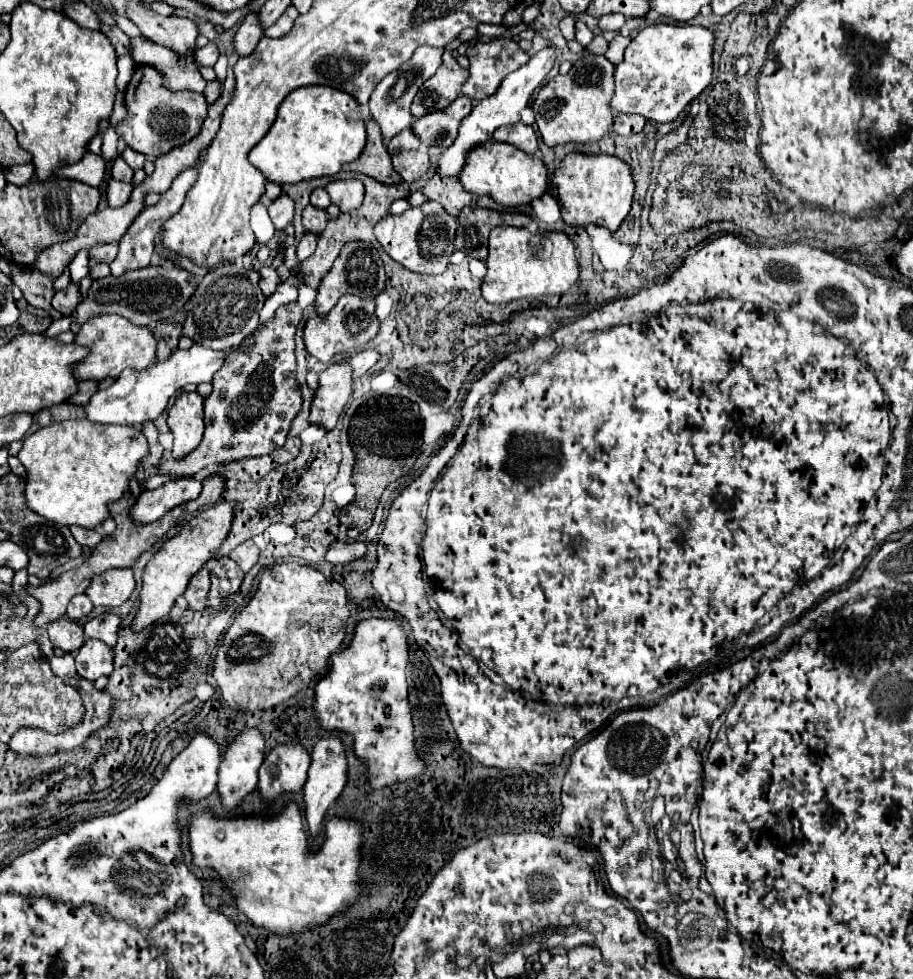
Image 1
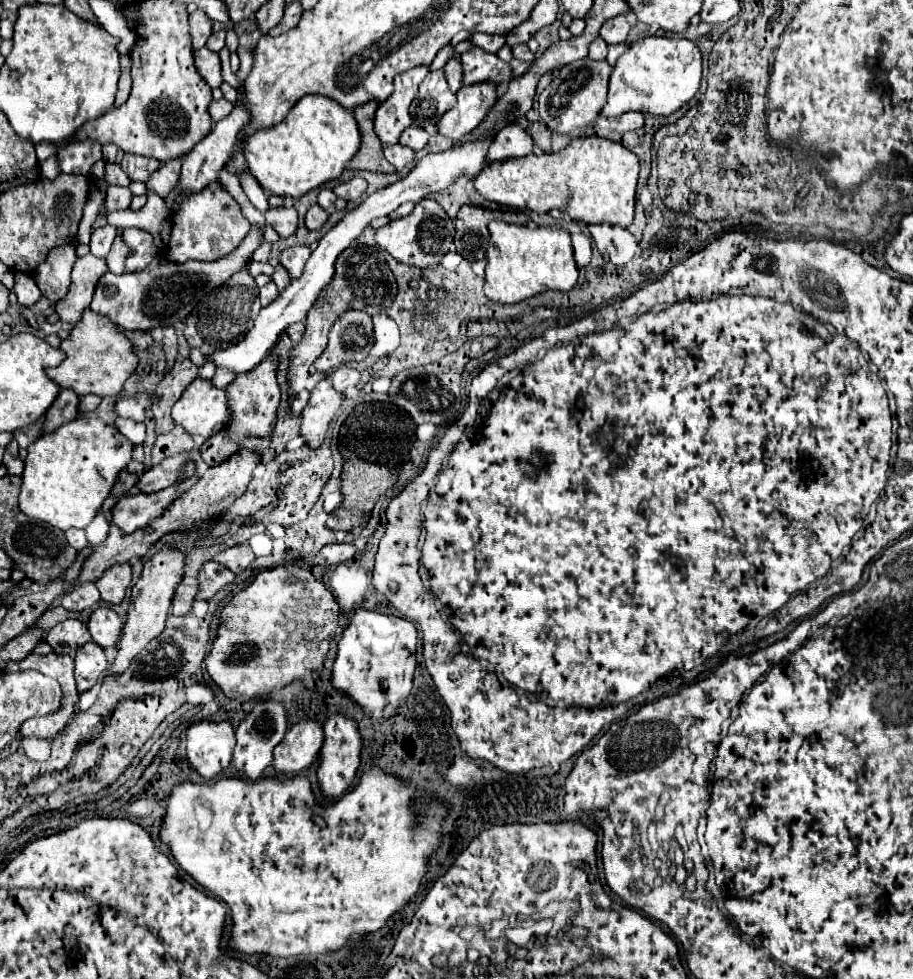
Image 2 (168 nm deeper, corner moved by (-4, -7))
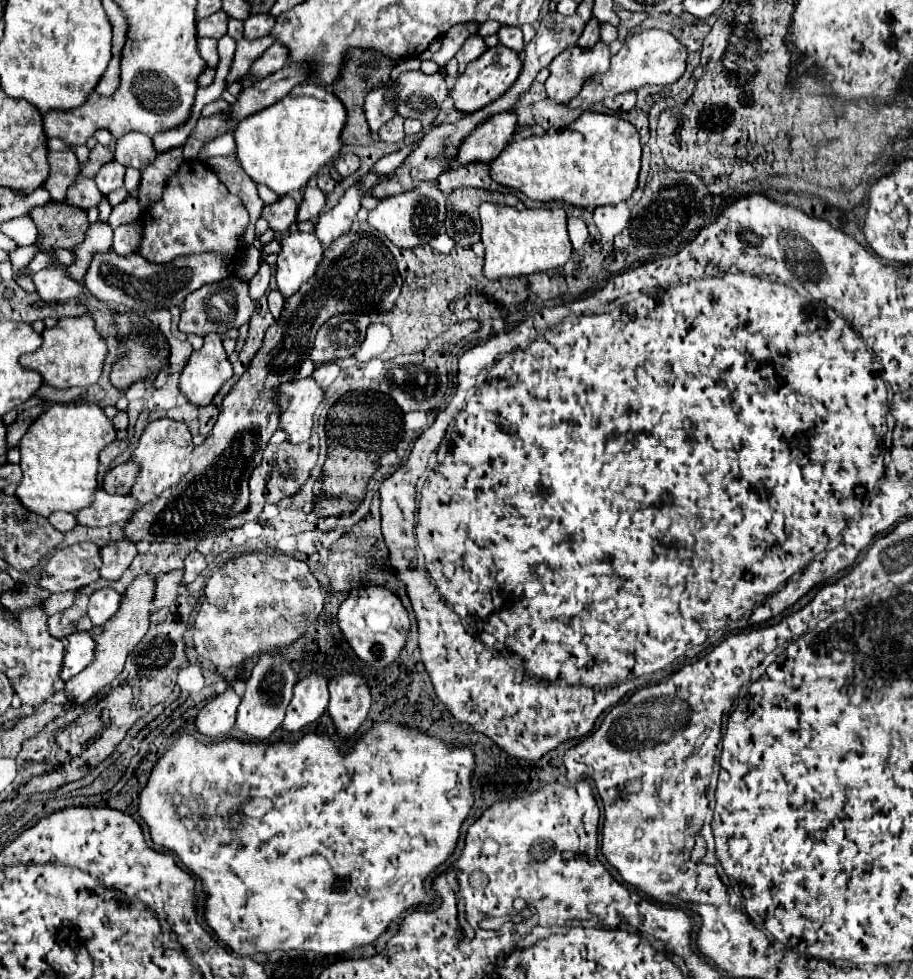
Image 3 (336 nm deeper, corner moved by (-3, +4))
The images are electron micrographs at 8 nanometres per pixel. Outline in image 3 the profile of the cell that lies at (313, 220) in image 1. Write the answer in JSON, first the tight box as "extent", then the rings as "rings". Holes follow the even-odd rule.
{"extent":[297,184,325,222],"rings":[[[309,184],[305,188],[305,194],[303,194],[303,200],[299,204],[299,212],[297,212],[297,220],[303,222],[303,220],[309,220],[317,214],[321,214],[325,206],[325,194],[319,192],[319,188],[315,184]]]}

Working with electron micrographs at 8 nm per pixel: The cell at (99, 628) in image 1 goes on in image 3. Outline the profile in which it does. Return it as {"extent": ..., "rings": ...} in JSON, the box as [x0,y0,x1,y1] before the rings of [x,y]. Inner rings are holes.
{"extent":[87,588,121,626],"rings":[[[113,588],[95,590],[89,596],[89,606],[87,606],[87,614],[93,626],[103,626],[119,610],[119,602],[121,602],[121,594],[115,592]]]}

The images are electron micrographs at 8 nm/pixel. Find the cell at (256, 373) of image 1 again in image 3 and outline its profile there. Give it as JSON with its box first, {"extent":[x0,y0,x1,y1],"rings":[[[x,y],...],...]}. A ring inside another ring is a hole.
{"extent":[103,462,139,494],"rings":[[[131,462],[111,468],[109,474],[105,474],[105,478],[103,478],[103,490],[111,492],[111,494],[129,494],[129,488],[135,482],[137,472],[139,472],[139,468]]]}

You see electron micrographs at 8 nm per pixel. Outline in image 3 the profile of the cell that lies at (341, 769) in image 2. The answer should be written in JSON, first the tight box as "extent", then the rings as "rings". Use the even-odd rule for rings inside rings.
{"extent":[329,672,371,738],"rings":[[[355,672],[337,674],[329,682],[329,714],[339,730],[339,736],[351,738],[367,718],[371,706],[371,692],[367,678]]]}

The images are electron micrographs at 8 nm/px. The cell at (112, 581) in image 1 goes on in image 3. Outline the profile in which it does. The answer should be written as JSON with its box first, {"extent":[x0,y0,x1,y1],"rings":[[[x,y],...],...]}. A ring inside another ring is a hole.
{"extent":[101,540,137,580],"rings":[[[117,540],[109,542],[101,548],[101,576],[107,580],[117,580],[131,564],[131,560],[137,556],[135,544],[131,540]]]}

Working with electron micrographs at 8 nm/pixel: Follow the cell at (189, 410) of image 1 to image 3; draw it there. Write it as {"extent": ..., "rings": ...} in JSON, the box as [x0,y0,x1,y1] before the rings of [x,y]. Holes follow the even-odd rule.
{"extent":[179,332,233,408],"rings":[[[209,332],[205,344],[189,356],[179,378],[179,390],[193,406],[205,408],[231,376],[233,368],[223,348],[223,340],[217,332]]]}

